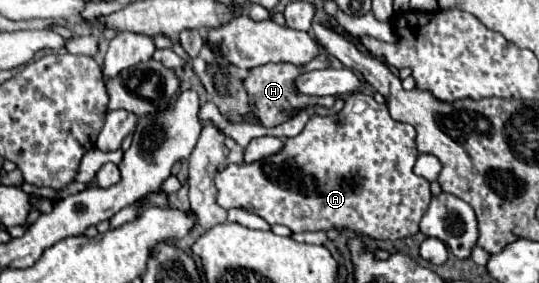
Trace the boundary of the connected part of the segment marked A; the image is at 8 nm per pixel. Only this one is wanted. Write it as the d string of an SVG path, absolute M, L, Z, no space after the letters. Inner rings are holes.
M353 93L349 95L345 107L335 113L335 115L313 115L307 125L303 127L303 131L295 137L289 137L283 141L283 149L277 155L269 155L269 159L261 159L255 163L241 163L241 165L227 165L223 171L219 171L215 175L215 185L219 189L219 197L217 203L223 209L231 209L231 207L239 207L251 213L261 215L267 223L271 225L285 225L289 227L293 233L303 233L303 231L329 231L329 229L339 229L339 231L353 231L365 239L381 239L381 241L397 241L397 239L405 239L405 237L413 237L419 233L419 223L421 217L425 215L429 201L431 201L431 183L427 179L421 179L419 175L413 173L413 163L417 161L417 145L415 145L415 127L409 123L401 123L395 121L389 115L387 105L377 103L371 95L363 95L363 93Z

